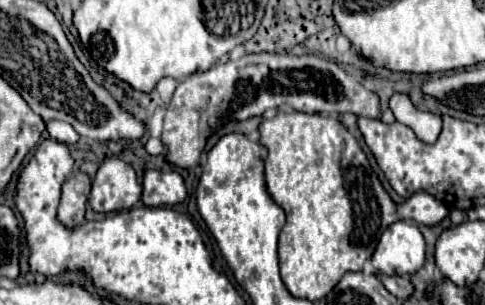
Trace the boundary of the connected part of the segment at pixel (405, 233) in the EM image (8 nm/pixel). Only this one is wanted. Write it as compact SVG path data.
M399 220L383 232L371 264L381 276L415 274L425 264L425 240L417 226Z

